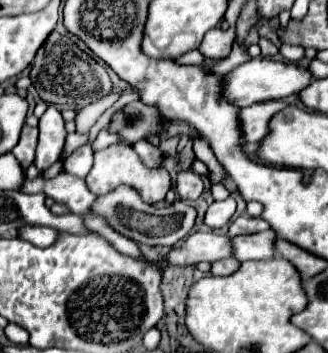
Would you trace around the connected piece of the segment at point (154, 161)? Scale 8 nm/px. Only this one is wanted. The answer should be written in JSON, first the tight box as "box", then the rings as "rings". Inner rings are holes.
{"box":[133,141,163,169],"rings":[[[139,141],[139,143],[133,145],[133,149],[135,149],[135,153],[141,157],[141,161],[143,161],[147,167],[151,167],[151,169],[159,169],[159,167],[161,167],[161,161],[163,161],[161,151],[159,151],[157,147],[153,147],[151,143]]]}

